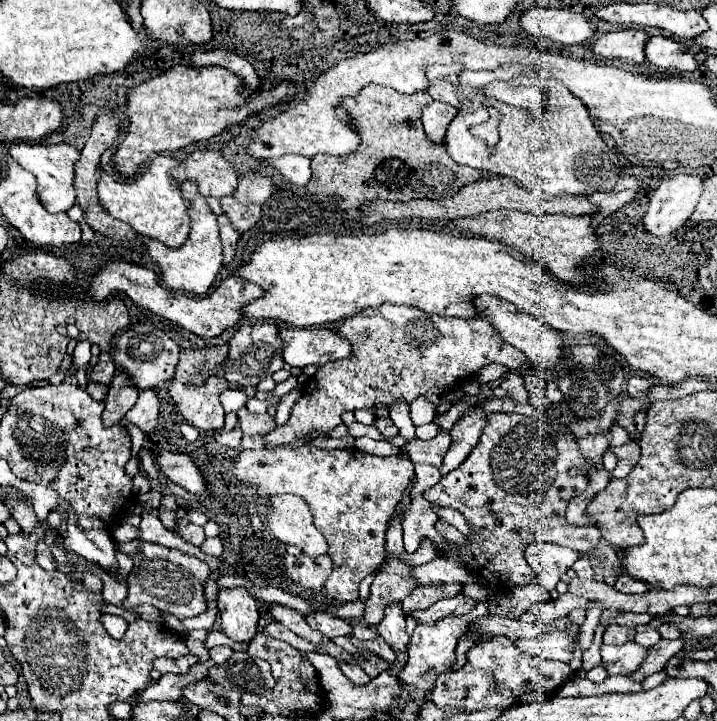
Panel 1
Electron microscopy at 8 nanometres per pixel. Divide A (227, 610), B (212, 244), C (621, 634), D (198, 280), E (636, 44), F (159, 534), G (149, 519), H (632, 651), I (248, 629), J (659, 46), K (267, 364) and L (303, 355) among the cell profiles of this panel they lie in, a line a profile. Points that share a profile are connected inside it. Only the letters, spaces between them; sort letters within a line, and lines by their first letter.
A I
B D
C
E
F G
H
J
K
L

